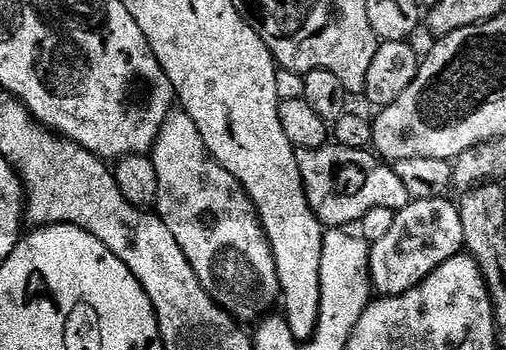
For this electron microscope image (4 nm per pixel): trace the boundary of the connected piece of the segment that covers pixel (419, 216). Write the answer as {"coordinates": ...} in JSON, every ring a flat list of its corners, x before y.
{"coordinates":[[443,194,421,198,396,213,394,224,384,238,385,270,394,293,406,292,425,280,439,265,458,255,464,248,467,226,462,210]]}

